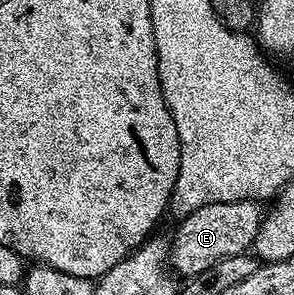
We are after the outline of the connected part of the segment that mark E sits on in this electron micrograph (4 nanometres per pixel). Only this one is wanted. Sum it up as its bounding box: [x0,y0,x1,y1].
[169,202,264,278]

